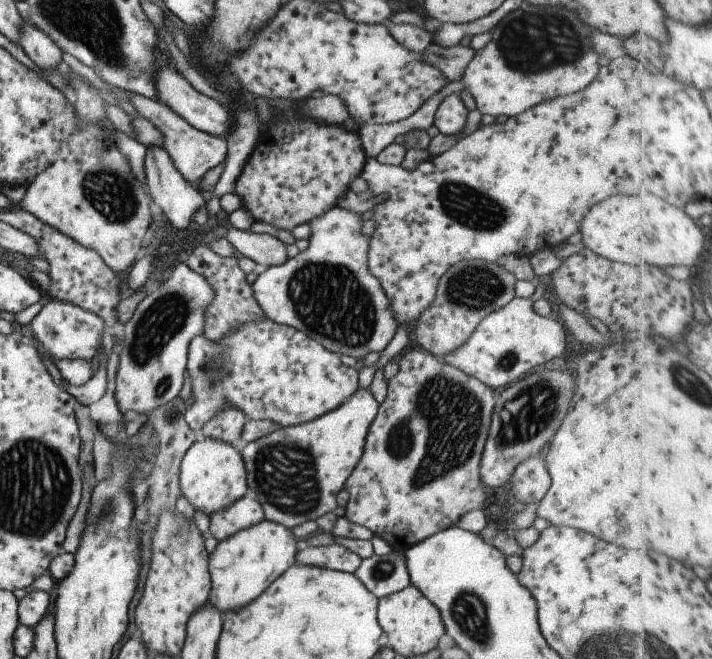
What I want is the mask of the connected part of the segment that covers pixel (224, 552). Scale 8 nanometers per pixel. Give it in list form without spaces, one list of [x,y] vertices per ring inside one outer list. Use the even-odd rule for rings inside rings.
[[[261,520],[249,528],[237,530],[235,534],[218,541],[208,554],[208,570],[211,588],[208,592],[209,604],[223,615],[225,612],[242,610],[253,602],[273,580],[295,562],[297,540],[280,524]]]

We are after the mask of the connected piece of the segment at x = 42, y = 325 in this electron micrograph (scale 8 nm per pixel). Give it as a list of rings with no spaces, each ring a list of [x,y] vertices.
[[[48,299],[43,300],[41,309],[31,319],[29,326],[34,338],[41,342],[53,360],[79,359],[85,362],[90,362],[93,355],[100,352],[101,334],[105,330],[104,322],[93,312],[65,301]]]

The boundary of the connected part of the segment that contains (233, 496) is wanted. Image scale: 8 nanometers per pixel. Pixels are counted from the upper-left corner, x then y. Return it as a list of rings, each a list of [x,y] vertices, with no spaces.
[[[200,438],[193,442],[181,458],[178,484],[180,494],[195,508],[211,516],[233,504],[249,493],[246,472],[238,446],[225,444],[221,440]]]

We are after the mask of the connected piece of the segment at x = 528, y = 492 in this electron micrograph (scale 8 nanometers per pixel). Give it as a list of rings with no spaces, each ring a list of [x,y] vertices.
[[[529,456],[513,468],[511,496],[527,507],[534,507],[549,488],[549,474],[541,456]]]

